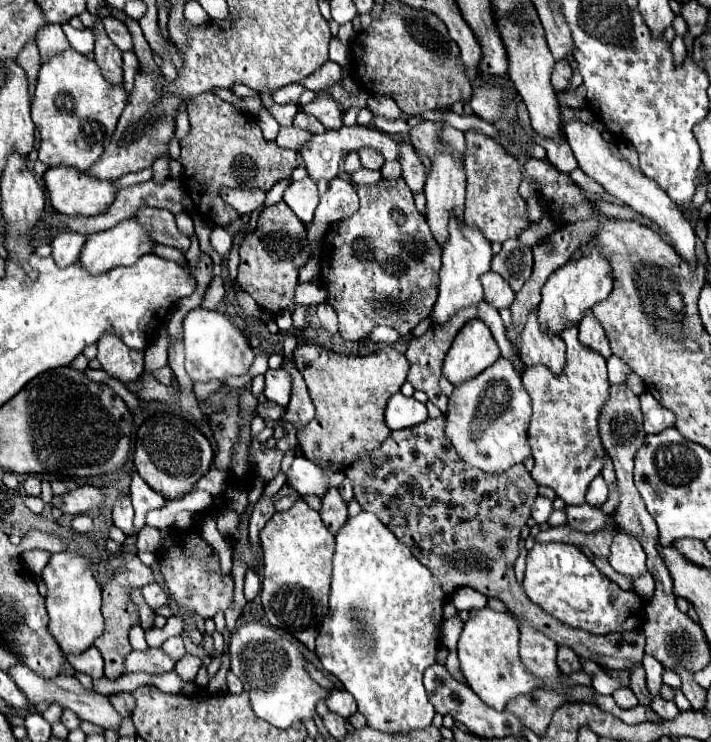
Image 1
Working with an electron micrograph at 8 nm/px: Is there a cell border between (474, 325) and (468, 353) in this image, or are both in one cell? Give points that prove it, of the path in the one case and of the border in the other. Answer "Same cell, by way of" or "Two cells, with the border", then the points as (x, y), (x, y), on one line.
Same cell, by way of (476, 341)

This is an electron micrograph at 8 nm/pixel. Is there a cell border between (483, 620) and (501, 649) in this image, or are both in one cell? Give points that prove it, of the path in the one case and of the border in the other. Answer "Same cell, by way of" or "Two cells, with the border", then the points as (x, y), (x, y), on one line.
Same cell, by way of (489, 632)

